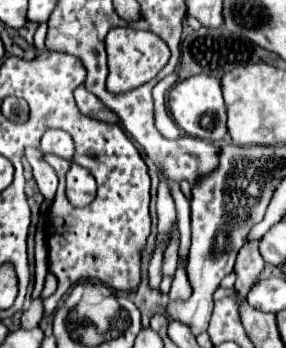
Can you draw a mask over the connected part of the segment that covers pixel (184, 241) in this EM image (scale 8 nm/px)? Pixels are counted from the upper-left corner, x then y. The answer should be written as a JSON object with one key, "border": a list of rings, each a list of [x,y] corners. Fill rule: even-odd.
{"border":[[[170,181],[170,183],[174,183],[174,201],[176,201],[176,211],[178,211],[180,255],[182,255],[182,253],[188,253],[188,247],[190,247],[190,201],[182,195],[176,181]]]}

